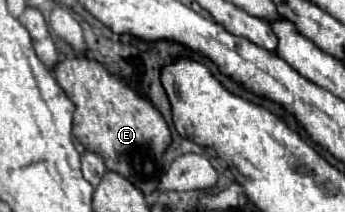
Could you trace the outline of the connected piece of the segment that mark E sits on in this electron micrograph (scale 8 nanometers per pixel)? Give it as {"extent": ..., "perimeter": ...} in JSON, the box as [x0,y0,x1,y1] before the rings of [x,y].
{"extent":[53,57,171,195],"perimeter":[[[87,57],[63,59],[53,73],[75,105],[75,139],[87,151],[101,155],[109,171],[125,175],[125,179],[129,179],[143,195],[157,191],[163,173],[163,153],[171,143],[171,133],[153,103]]]}

